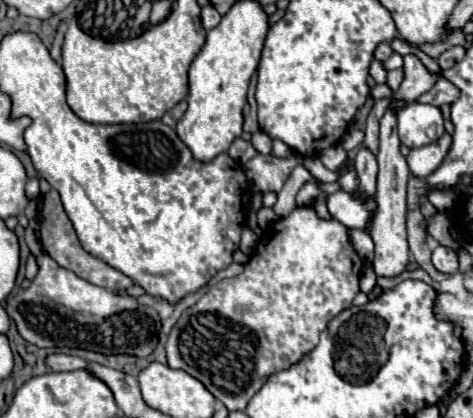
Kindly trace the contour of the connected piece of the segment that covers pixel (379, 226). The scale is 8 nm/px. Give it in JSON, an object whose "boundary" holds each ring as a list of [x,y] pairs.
{"boundary":[[[391,97],[391,103],[381,117],[381,143],[377,153],[379,163],[379,177],[377,177],[377,215],[373,221],[373,227],[369,231],[373,243],[375,243],[375,261],[373,269],[379,277],[397,277],[401,275],[409,265],[409,245],[407,245],[407,231],[405,231],[405,197],[407,197],[407,179],[409,179],[409,167],[405,157],[401,155],[401,141],[397,135],[397,113],[407,107],[407,101],[399,101]]]}

